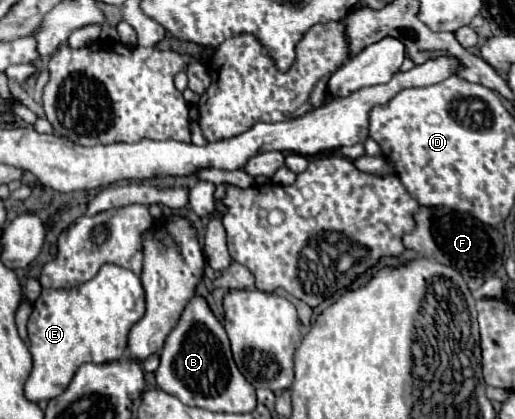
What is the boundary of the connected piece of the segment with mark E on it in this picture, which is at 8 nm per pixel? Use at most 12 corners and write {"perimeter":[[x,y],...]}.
{"perimeter":[[131,270],[43,290],[25,396],[57,398],[85,362],[123,358],[145,314]]}

